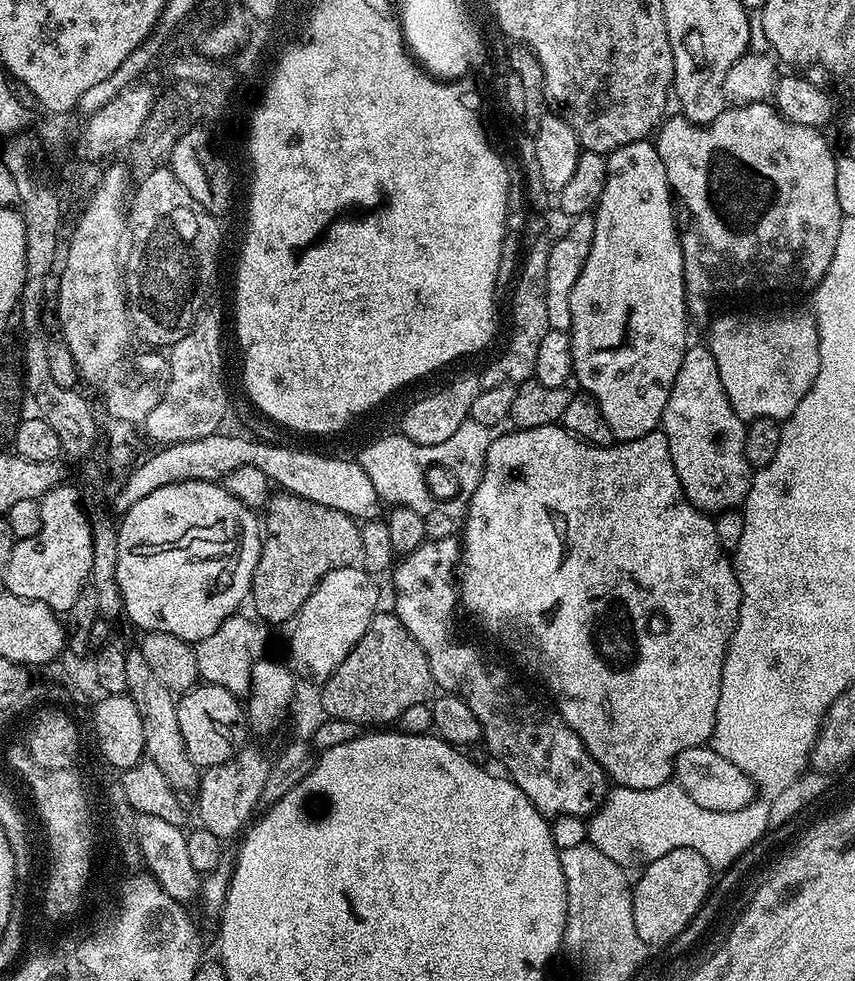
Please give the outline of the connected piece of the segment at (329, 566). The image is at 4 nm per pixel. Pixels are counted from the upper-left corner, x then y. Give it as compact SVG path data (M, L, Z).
M276 495L280 496L267 501L268 513L262 516L262 547L250 589L250 604L256 607L255 615L269 626L287 625L300 611L306 598L310 598L323 576L330 574L330 570L355 565L360 556L360 524L349 513L330 510L330 506L318 506L318 502L310 502L306 498Z

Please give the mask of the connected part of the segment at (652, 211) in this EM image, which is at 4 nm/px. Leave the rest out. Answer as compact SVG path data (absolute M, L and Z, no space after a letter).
M645 138L643 140L635 140L626 146L616 148L613 152L607 153L606 156L608 165L606 166L606 186L602 190L602 198L596 203L594 215L596 221L594 222L594 242L590 246L590 258L586 258L586 266L582 266L582 274L578 274L578 282L574 282L574 290L570 290L570 322L572 323L572 331L570 333L572 338L572 375L575 383L580 383L585 393L592 396L596 400L598 410L602 410L602 418L606 418L606 426L610 426L613 437L617 441L623 442L625 440L637 440L646 434L657 431L661 427L664 411L666 410L666 402L670 398L670 390L674 378L678 378L678 366L682 366L682 358L686 354L686 350L690 346L690 339L688 340L688 324L690 325L690 317L688 314L688 293L684 291L684 255L682 254L682 246L680 245L680 238L682 235L681 229L676 229L676 212L672 209L674 205L674 193L668 179L666 178L666 166L662 166L662 158L658 154L655 143L651 139Z

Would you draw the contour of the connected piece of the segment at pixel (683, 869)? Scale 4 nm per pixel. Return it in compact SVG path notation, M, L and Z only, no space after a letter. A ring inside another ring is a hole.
M689 848L670 850L670 854L662 854L662 858L647 861L643 868L644 873L637 880L635 877L632 889L634 930L638 930L638 938L642 938L644 944L671 945L705 905L714 888L714 869L698 850Z

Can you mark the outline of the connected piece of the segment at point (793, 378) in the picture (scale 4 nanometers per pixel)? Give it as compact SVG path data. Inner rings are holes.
M805 310L805 312L776 312L773 316L739 316L736 312L730 313L729 316L720 316L708 328L706 346L714 354L714 362L718 365L718 378L722 378L722 390L726 390L726 398L730 402L730 406L734 406L734 414L738 414L741 420L745 422L758 418L770 418L777 422L787 420L790 414L794 414L798 402L802 402L802 398L806 398L810 386L814 386L814 378L818 378L820 339L818 338L816 317L808 310Z

